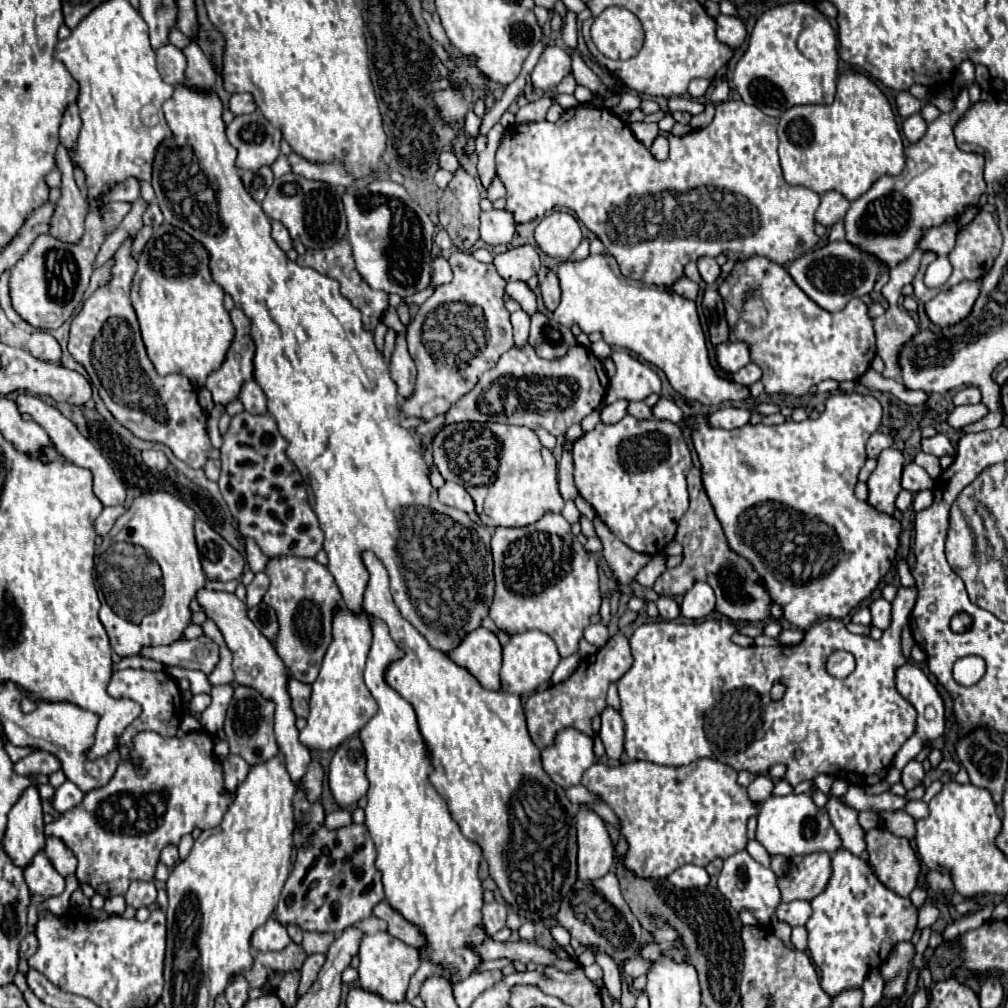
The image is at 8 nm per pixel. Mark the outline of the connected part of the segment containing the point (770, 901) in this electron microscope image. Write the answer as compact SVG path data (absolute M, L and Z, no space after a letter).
M739 851L733 857L727 857L719 875L719 891L721 895L737 909L749 909L761 925L767 925L771 917L775 915L775 909L781 903L781 893L777 887L777 875L769 869L757 863L747 851Z

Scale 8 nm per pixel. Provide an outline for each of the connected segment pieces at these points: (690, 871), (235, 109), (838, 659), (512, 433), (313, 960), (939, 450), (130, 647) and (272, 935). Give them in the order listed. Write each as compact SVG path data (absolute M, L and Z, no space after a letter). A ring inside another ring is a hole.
M683 865L681 869L673 871L667 881L677 889L693 889L693 887L707 887L709 875L699 865Z
M249 93L231 95L231 99L229 99L229 111L231 111L233 115L253 113L253 111L255 111L255 105L253 105L253 99L249 97Z
M835 651L827 659L827 671L829 671L829 675L839 677L839 679L845 679L849 673L853 673L853 665L855 665L853 655L845 653L845 651Z
M451 423L433 435L431 451L443 479L459 483L473 497L475 513L487 527L525 527L549 511L559 513L563 509L555 457L529 427Z
M311 953L307 957L307 961L305 961L303 969L301 969L301 981L299 981L299 991L297 991L299 995L303 995L303 993L309 991L309 987L317 979L317 973L323 967L323 963L325 963L325 955L323 953Z
M935 435L931 439L923 439L921 447L925 453L931 453L935 457L943 457L943 455L955 455L955 449L951 445L951 441L945 435Z
M163 491L145 493L133 501L125 515L121 515L113 529L103 537L95 567L101 601L99 619L109 633L113 651L119 657L139 655L143 647L159 647L181 641L185 627L191 625L189 603L207 583L195 545L193 521L193 509L189 509L179 497ZM161 571L165 589L161 589Z
M269 919L265 925L261 925L255 933L253 933L253 949L265 953L265 951L283 951L287 945L291 943L287 929L283 923L279 923L277 919Z

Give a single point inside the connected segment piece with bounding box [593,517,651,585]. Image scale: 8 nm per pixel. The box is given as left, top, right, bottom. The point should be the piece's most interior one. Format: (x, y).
(625, 563)

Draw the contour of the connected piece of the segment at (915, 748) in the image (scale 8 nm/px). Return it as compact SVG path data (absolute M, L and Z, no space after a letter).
M909 661L905 665L901 665L901 667L897 667L897 671L895 671L895 687L901 693L901 697L907 699L919 713L915 735L909 737L909 741L901 747L901 751L897 753L897 757L893 761L893 767L901 771L923 749L925 739L937 739L937 737L943 735L943 731L945 731L945 705L943 705L943 699L941 699L939 691L935 689L935 685L929 681L929 677L919 667L911 665Z

